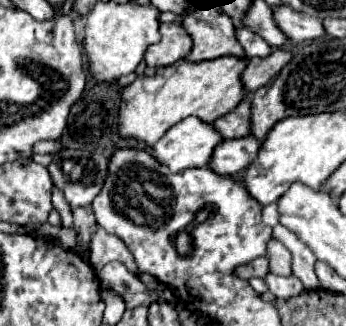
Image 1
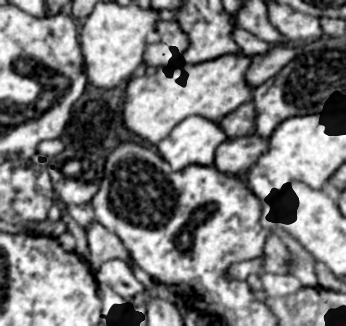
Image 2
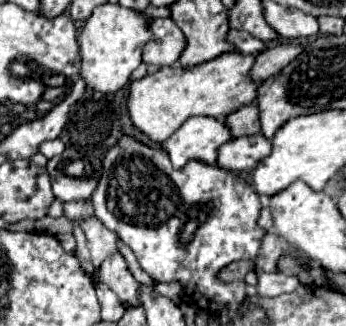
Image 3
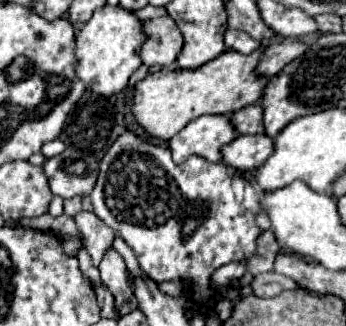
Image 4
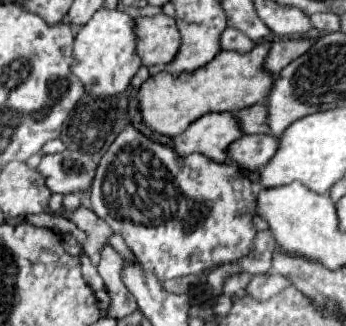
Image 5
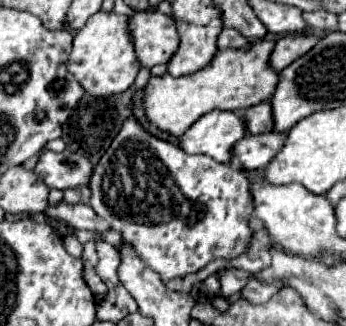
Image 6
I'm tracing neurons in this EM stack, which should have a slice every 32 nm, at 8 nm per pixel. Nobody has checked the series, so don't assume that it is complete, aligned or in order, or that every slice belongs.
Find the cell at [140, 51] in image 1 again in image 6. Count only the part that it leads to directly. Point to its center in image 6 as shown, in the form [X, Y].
[104, 60]

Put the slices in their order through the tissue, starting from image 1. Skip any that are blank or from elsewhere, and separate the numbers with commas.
1, 2, 3, 4, 5, 6

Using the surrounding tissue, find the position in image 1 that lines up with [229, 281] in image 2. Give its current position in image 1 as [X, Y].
[229, 281]

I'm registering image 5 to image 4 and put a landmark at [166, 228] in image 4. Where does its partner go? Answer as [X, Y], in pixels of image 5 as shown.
[166, 228]

